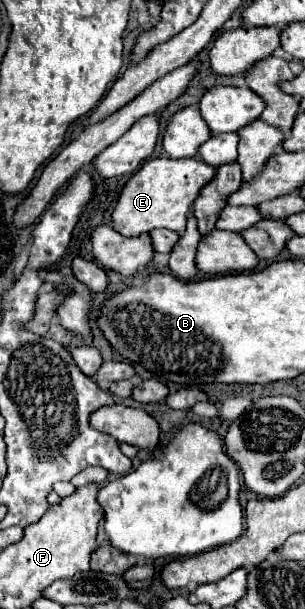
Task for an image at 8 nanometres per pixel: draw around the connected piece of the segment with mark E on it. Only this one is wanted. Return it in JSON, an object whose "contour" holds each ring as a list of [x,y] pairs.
{"contour":[[[150,157],[144,165],[126,181],[124,189],[112,211],[112,225],[124,237],[136,237],[148,233],[150,229],[170,229],[178,235],[184,233],[186,215],[192,209],[192,201],[198,197],[200,189],[214,177],[216,169],[206,165],[196,157],[186,159],[168,159],[168,157]]]}

